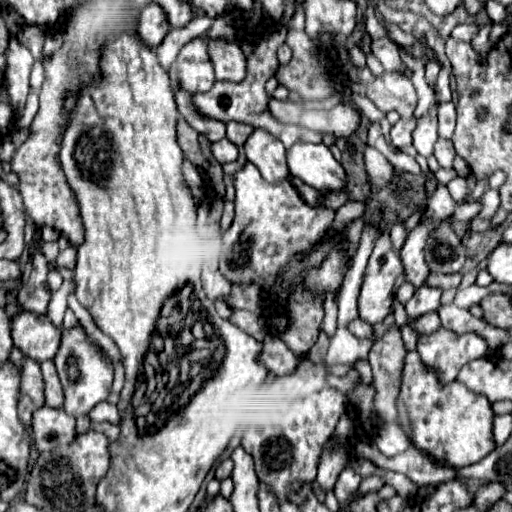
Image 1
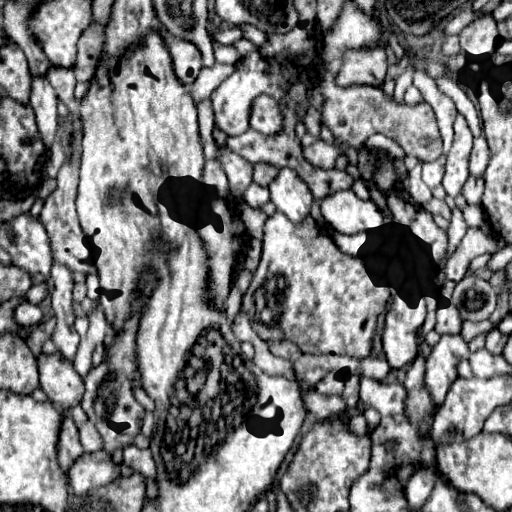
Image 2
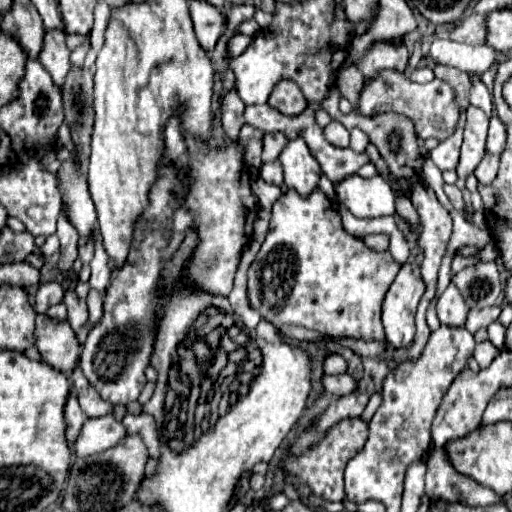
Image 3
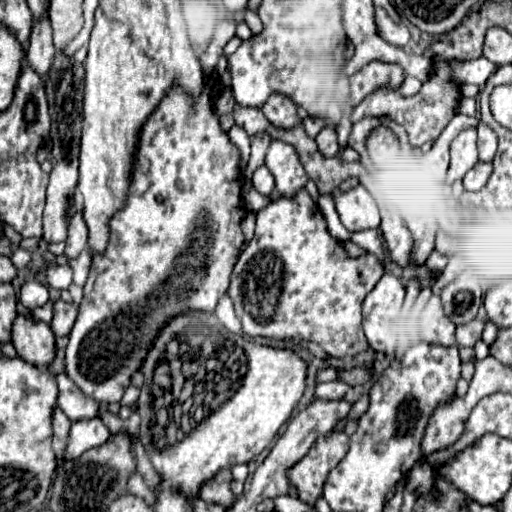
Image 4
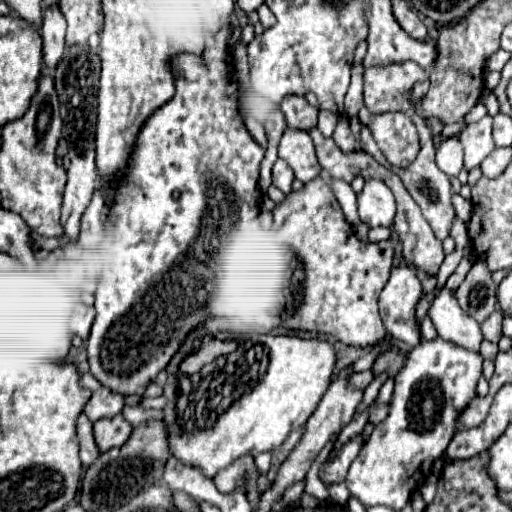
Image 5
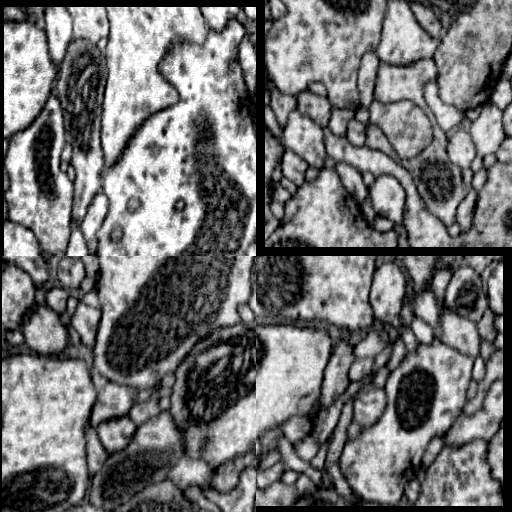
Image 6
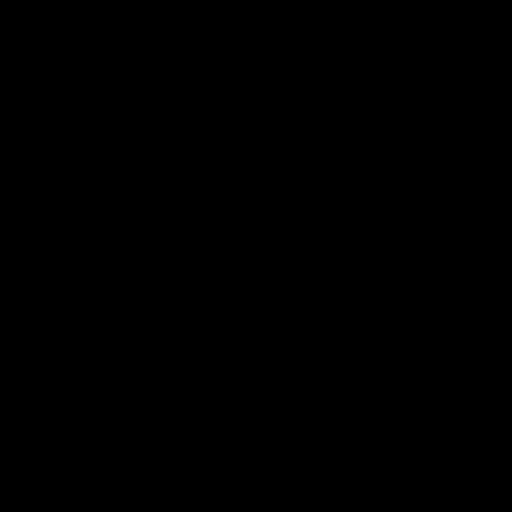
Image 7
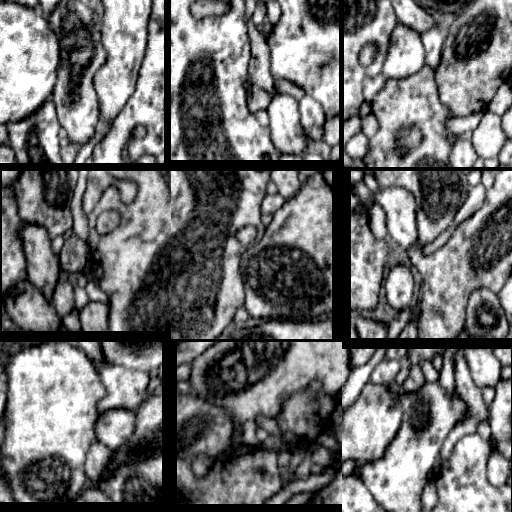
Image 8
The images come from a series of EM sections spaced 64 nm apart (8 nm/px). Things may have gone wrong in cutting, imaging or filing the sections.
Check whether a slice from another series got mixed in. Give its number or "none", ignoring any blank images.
none

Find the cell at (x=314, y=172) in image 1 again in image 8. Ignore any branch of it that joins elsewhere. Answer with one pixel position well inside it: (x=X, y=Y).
(x=400, y=205)

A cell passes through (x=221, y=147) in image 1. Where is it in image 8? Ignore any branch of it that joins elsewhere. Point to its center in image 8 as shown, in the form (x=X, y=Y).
(x=287, y=177)

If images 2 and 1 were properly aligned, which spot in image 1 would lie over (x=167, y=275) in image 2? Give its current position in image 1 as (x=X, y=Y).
(x=139, y=230)

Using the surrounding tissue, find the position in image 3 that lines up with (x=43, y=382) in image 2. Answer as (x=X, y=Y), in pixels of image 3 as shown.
(x=44, y=346)

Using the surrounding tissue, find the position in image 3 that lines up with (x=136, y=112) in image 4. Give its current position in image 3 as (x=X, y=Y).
(x=149, y=109)

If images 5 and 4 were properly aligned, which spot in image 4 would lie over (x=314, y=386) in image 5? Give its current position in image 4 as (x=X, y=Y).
(x=295, y=393)

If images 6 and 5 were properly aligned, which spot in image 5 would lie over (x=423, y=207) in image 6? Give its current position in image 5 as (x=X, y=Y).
(x=414, y=217)

